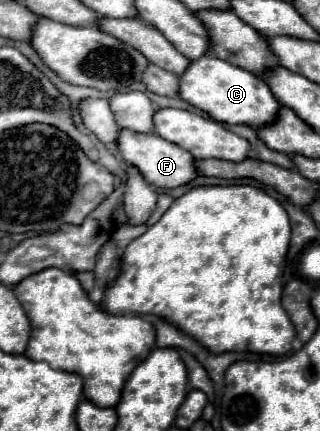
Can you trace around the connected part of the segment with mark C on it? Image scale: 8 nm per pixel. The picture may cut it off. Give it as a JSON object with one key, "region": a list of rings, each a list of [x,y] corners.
{"region":[[[206,53],[196,61],[190,61],[186,71],[180,77],[180,99],[186,103],[202,109],[208,113],[214,121],[220,123],[244,123],[250,127],[262,127],[270,123],[280,105],[274,99],[268,85],[250,71],[244,71],[242,67],[236,67],[228,61],[216,59],[214,55]]]}

